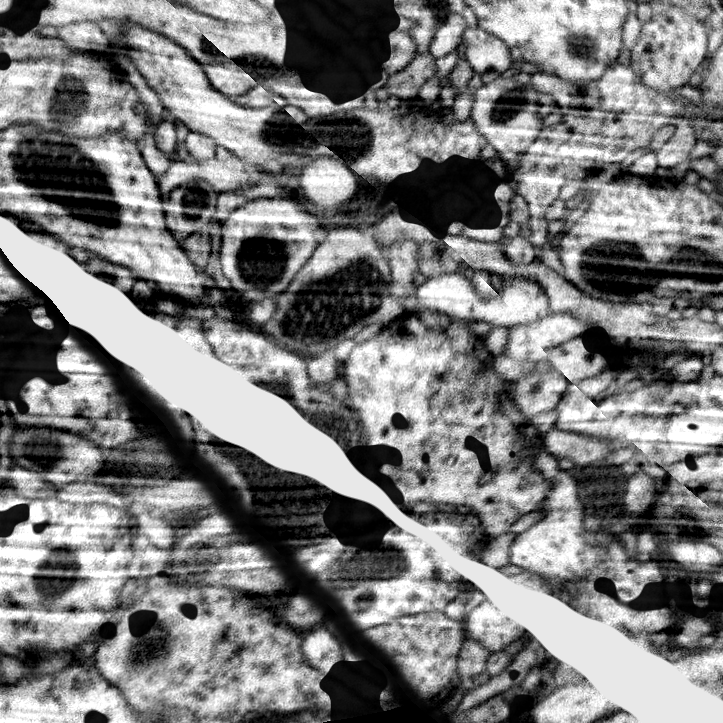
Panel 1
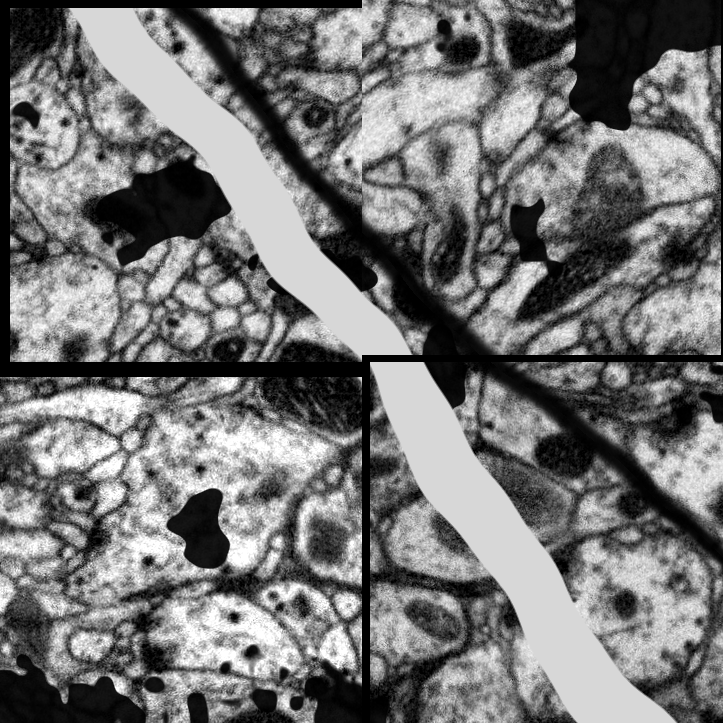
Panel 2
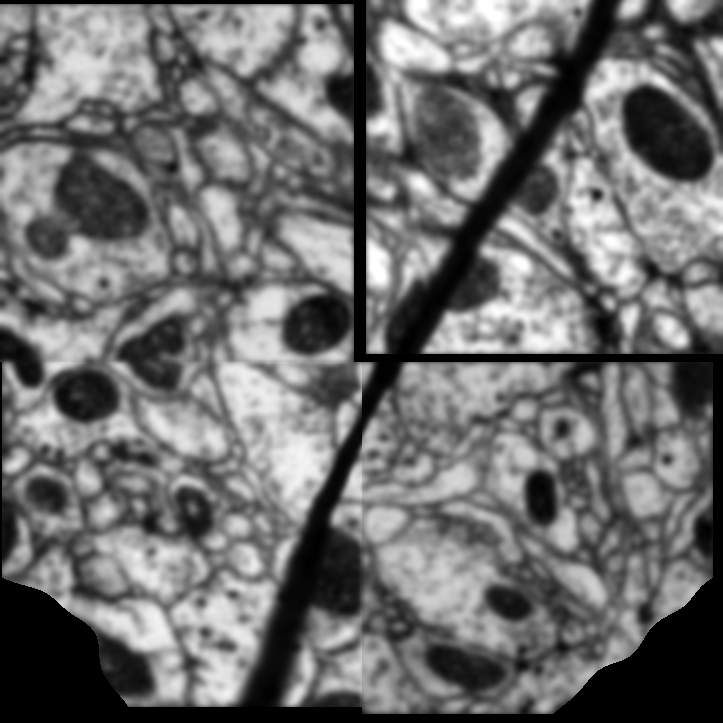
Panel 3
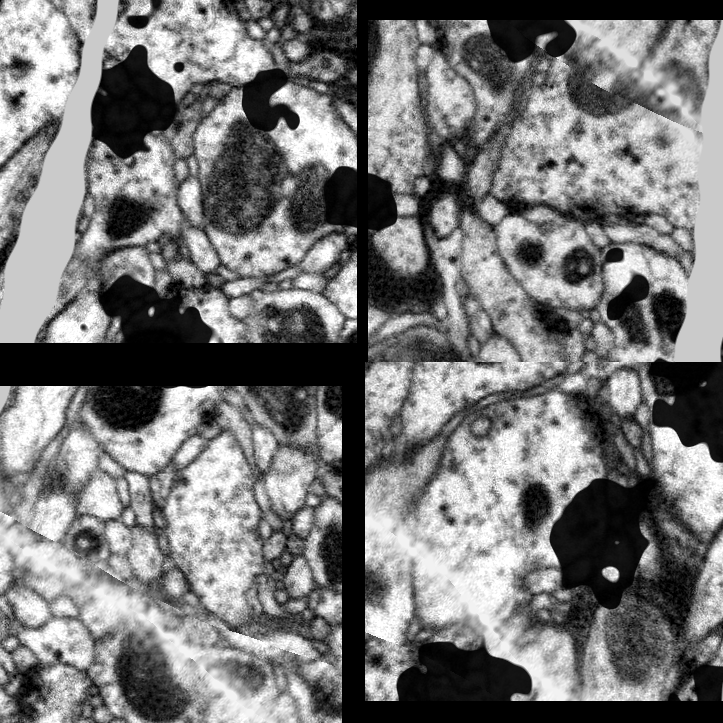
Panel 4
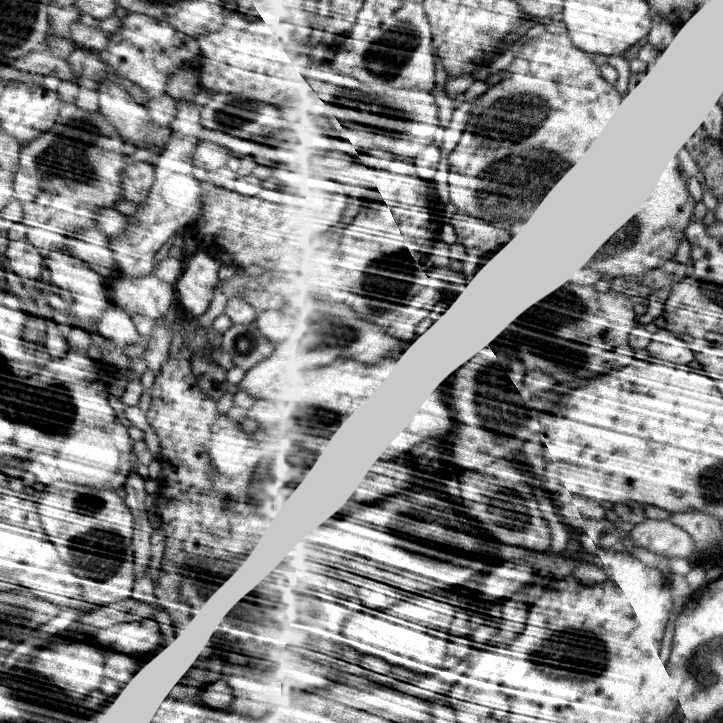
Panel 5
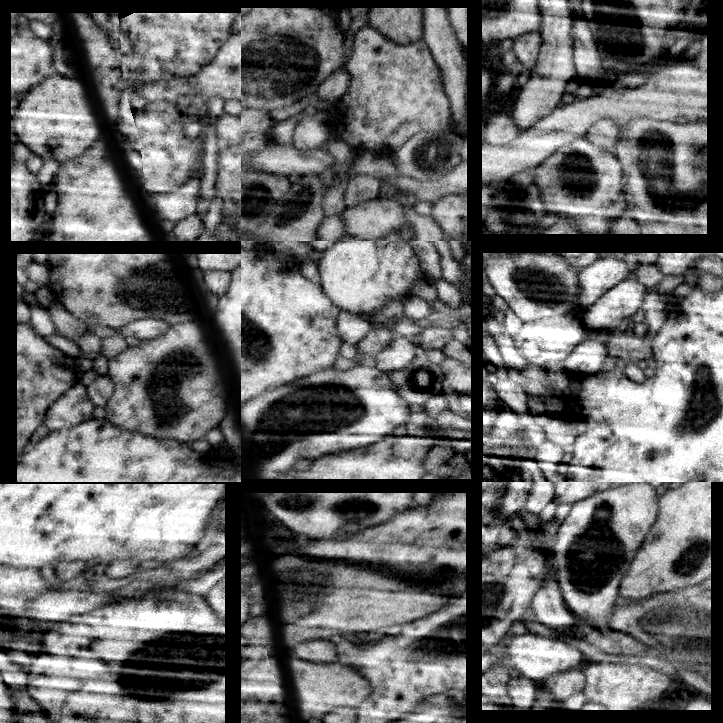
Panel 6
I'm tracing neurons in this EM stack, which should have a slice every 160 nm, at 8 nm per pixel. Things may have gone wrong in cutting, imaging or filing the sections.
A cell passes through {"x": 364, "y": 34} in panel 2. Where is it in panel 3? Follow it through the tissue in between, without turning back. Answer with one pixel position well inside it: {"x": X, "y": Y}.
{"x": 102, "y": 511}

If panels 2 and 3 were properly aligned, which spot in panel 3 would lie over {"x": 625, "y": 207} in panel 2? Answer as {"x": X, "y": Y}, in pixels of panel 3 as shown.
{"x": 81, "y": 182}

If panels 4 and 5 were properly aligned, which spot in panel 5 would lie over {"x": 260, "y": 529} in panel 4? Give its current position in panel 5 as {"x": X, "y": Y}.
{"x": 280, "y": 194}

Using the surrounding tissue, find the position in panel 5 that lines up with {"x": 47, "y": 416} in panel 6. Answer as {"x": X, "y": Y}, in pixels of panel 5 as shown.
{"x": 690, "y": 350}

